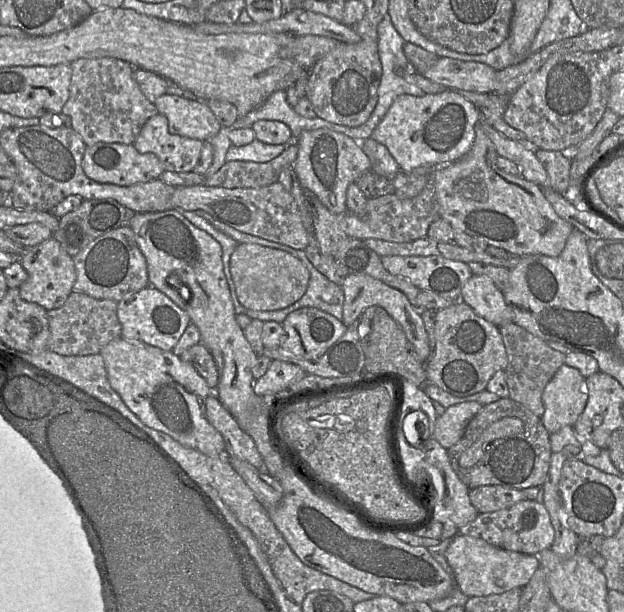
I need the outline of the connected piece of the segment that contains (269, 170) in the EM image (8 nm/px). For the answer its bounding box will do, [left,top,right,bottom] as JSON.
[204,139,298,189]

